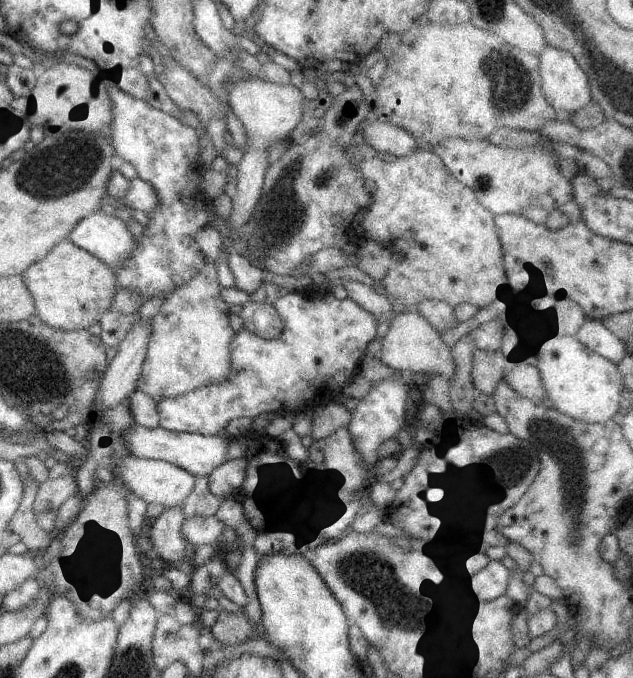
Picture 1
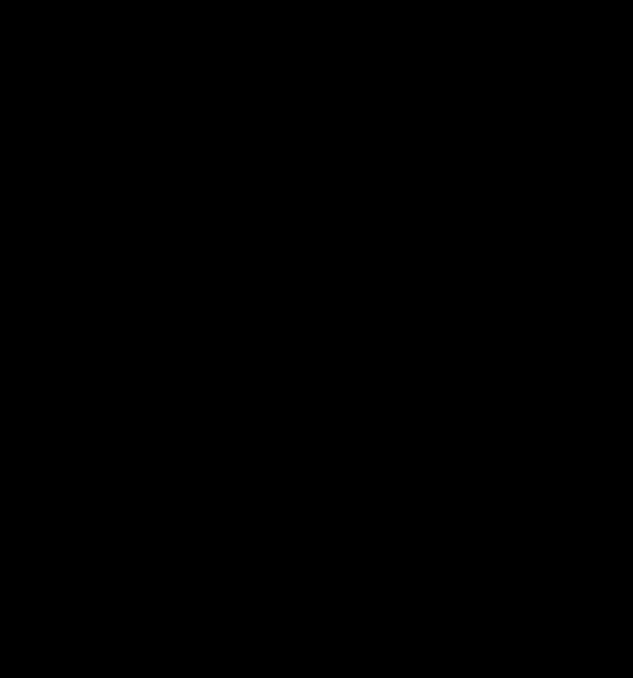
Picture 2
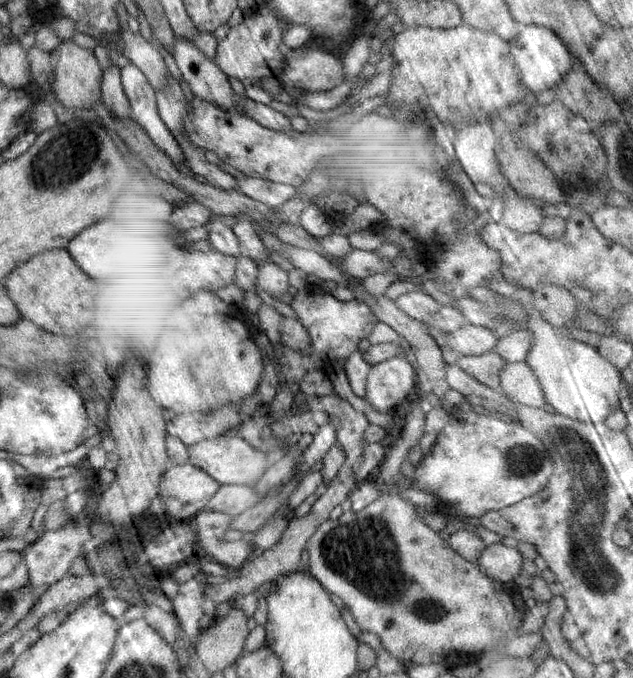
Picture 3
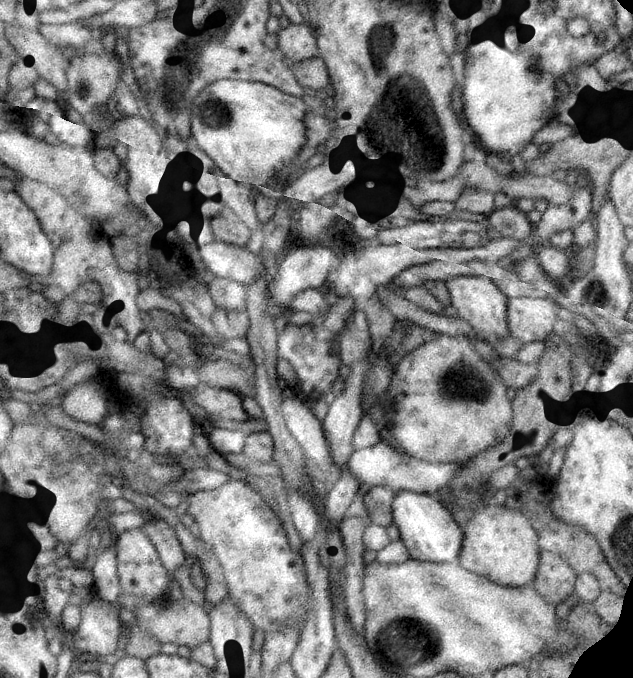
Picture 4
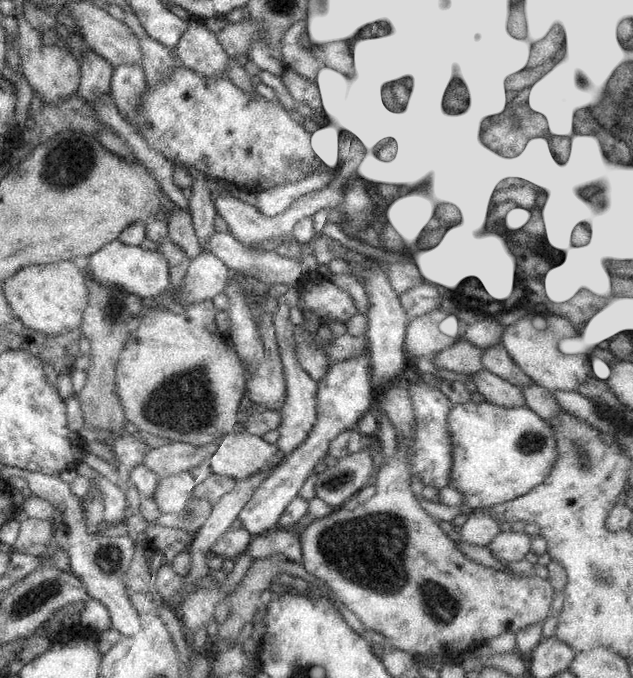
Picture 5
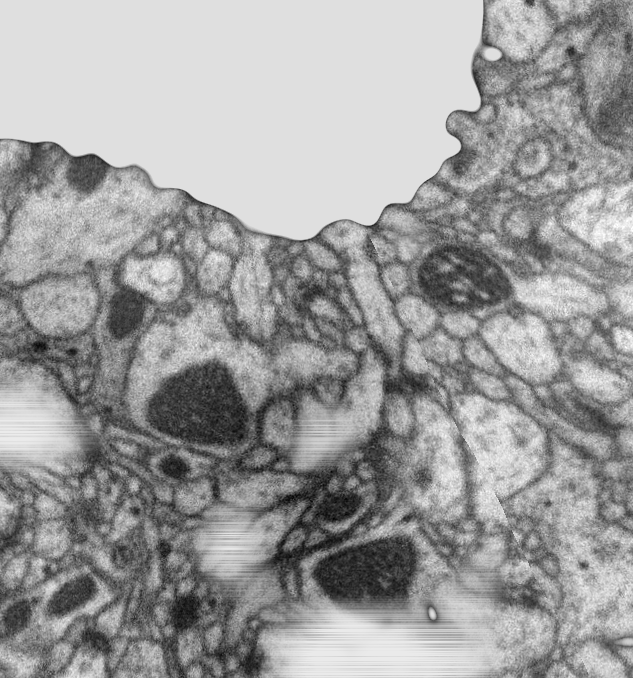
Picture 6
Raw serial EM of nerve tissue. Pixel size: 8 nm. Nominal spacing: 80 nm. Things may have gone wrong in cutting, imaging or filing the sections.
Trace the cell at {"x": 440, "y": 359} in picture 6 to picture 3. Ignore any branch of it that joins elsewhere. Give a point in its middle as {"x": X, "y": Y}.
{"x": 483, "y": 367}

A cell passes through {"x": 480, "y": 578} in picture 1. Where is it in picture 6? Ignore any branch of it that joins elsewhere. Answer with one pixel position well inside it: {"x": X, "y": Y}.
{"x": 514, "y": 572}

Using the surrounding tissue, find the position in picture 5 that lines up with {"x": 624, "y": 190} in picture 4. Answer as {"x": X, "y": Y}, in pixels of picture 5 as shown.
{"x": 161, "y": 640}

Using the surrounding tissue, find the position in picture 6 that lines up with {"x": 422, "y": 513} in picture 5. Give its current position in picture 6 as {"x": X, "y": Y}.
{"x": 429, "y": 542}

